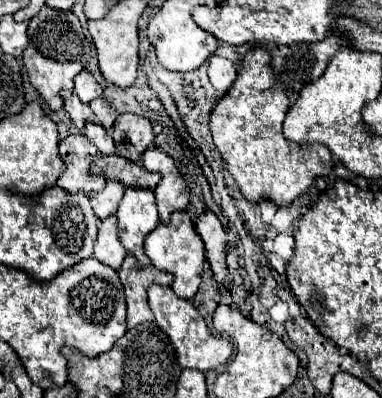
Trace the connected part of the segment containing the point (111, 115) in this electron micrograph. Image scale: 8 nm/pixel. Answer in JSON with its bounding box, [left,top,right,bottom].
[90,97,118,129]

